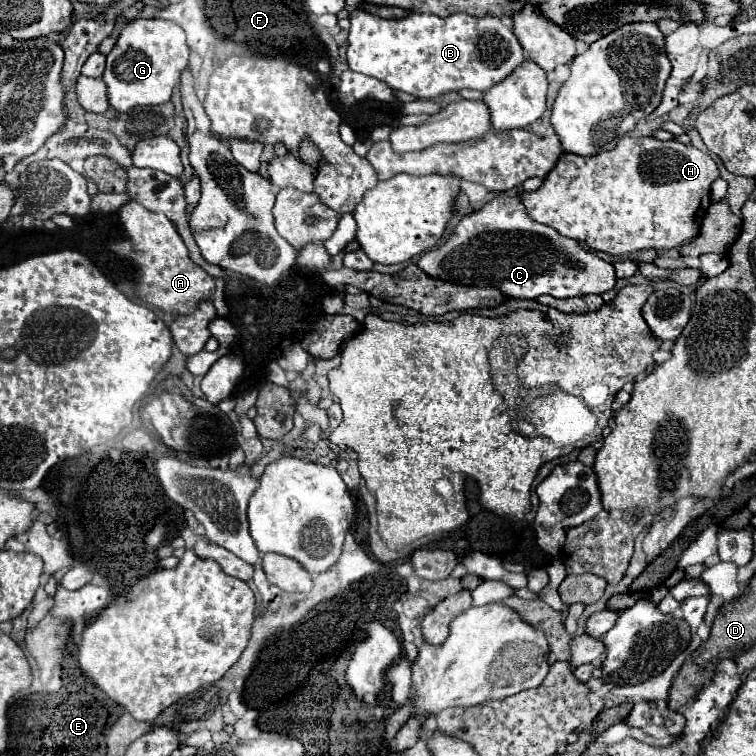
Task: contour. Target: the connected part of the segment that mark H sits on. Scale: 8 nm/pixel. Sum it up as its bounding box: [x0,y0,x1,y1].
[519,135,719,257]

